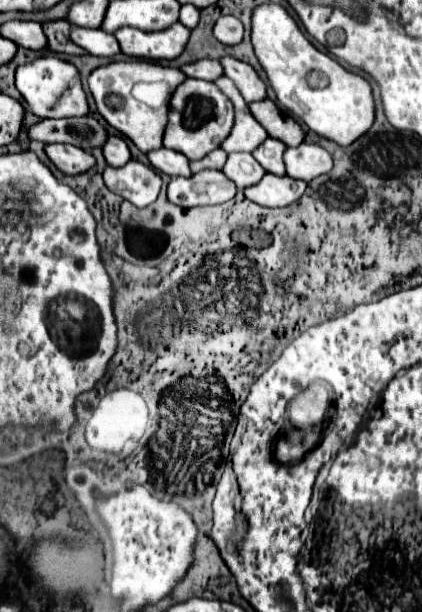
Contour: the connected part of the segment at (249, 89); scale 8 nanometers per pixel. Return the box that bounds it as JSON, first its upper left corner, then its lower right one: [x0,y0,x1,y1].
[220,56,266,102]

